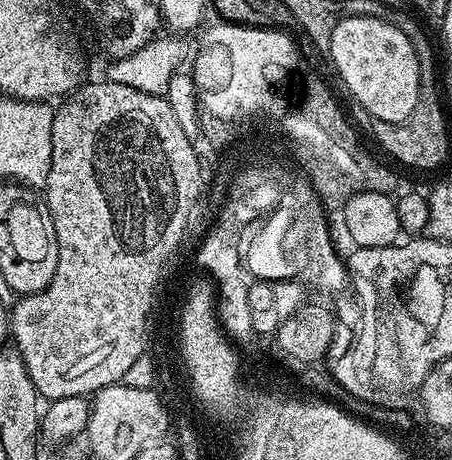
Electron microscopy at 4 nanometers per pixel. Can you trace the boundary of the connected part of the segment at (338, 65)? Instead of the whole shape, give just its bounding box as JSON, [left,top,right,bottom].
[328,17,420,123]

